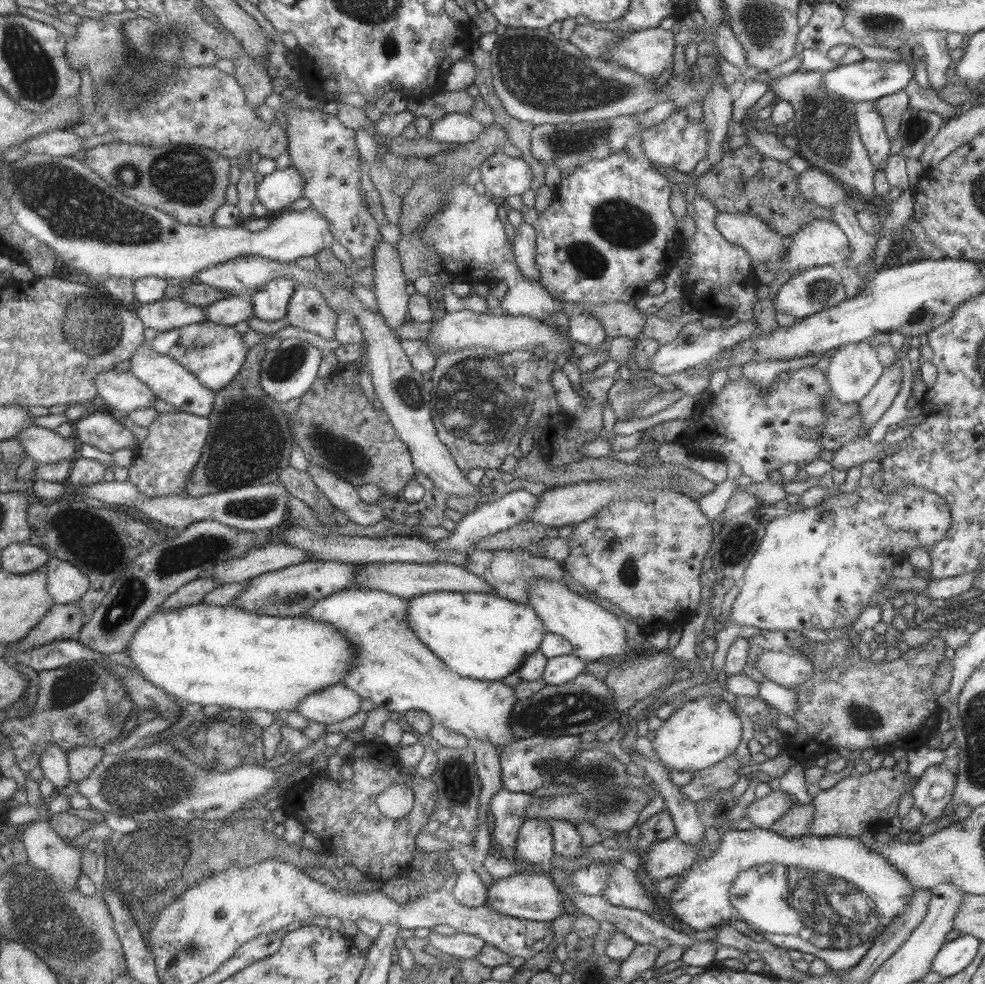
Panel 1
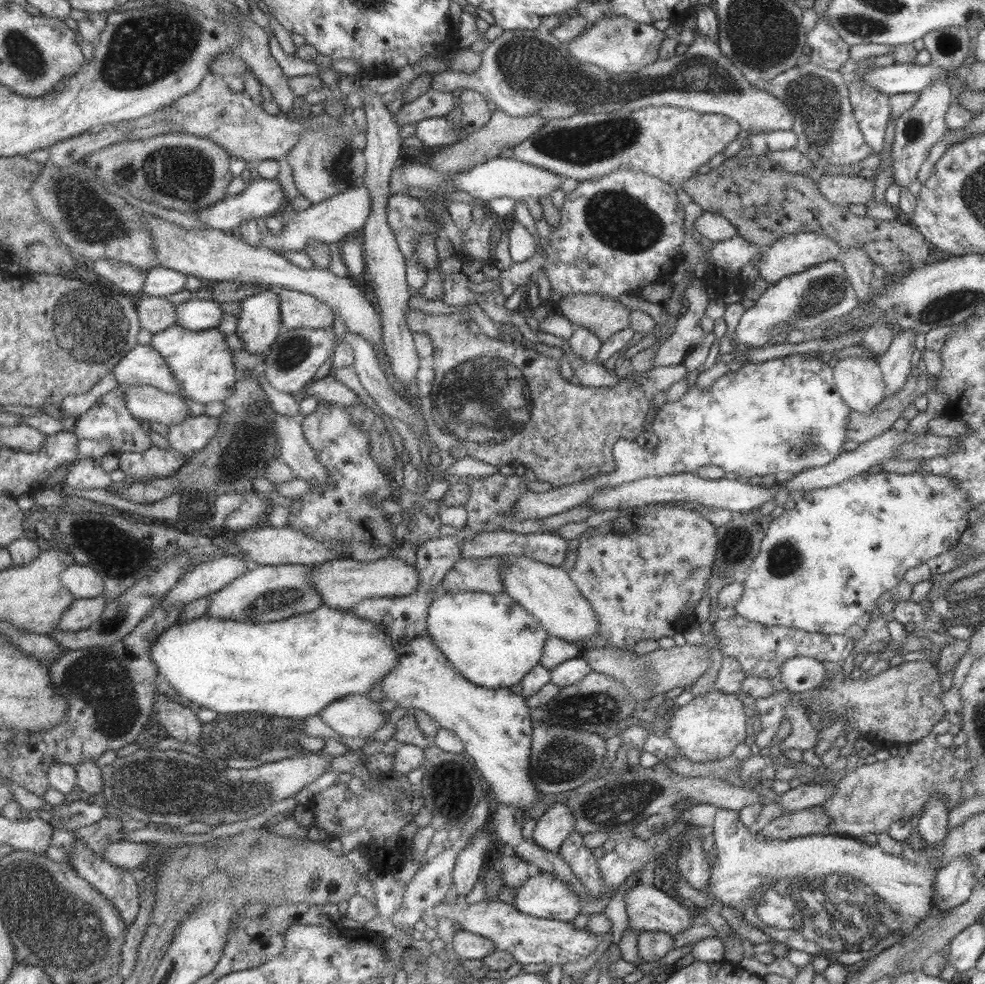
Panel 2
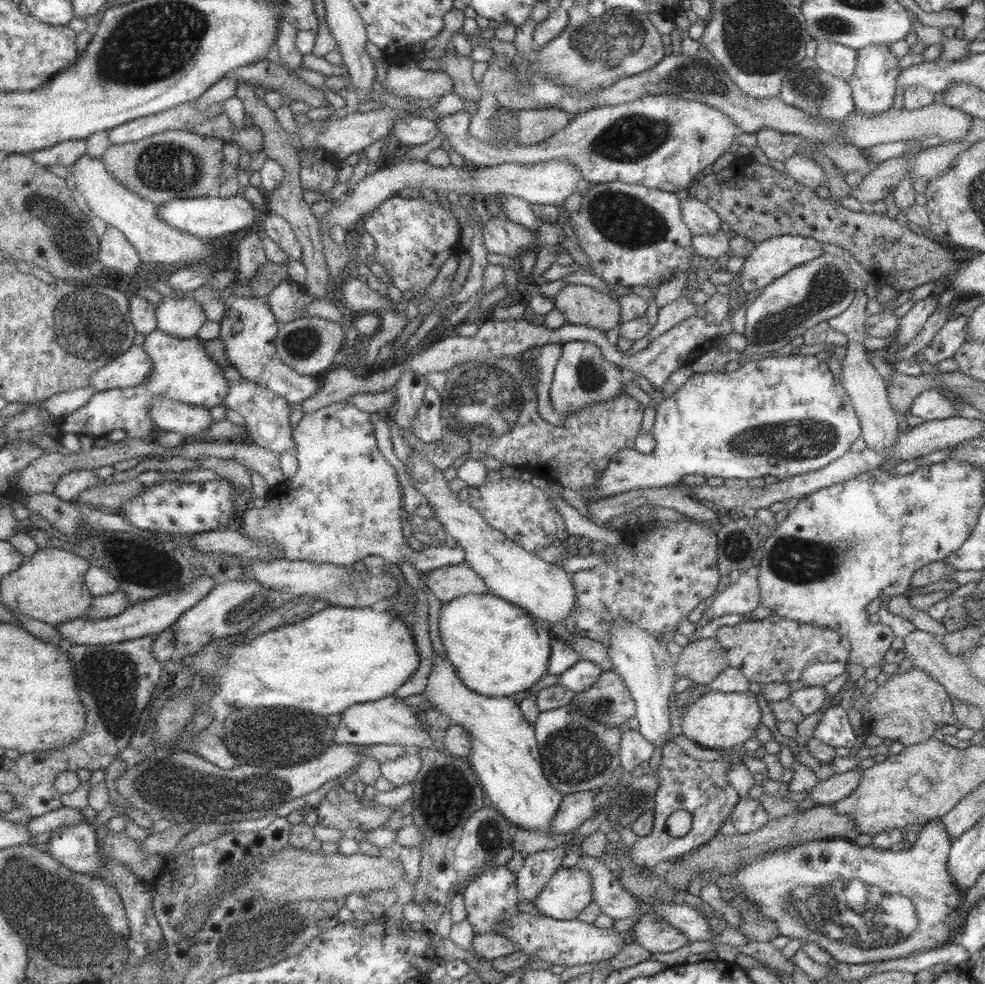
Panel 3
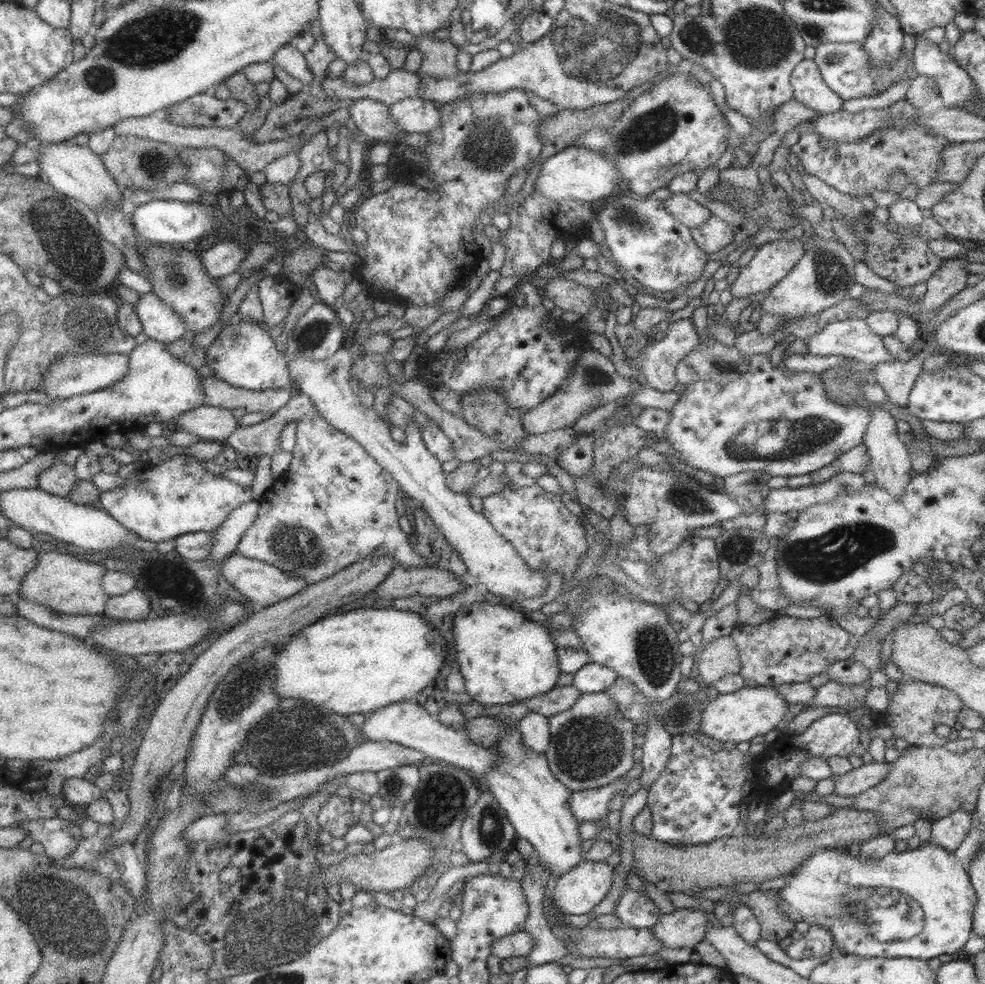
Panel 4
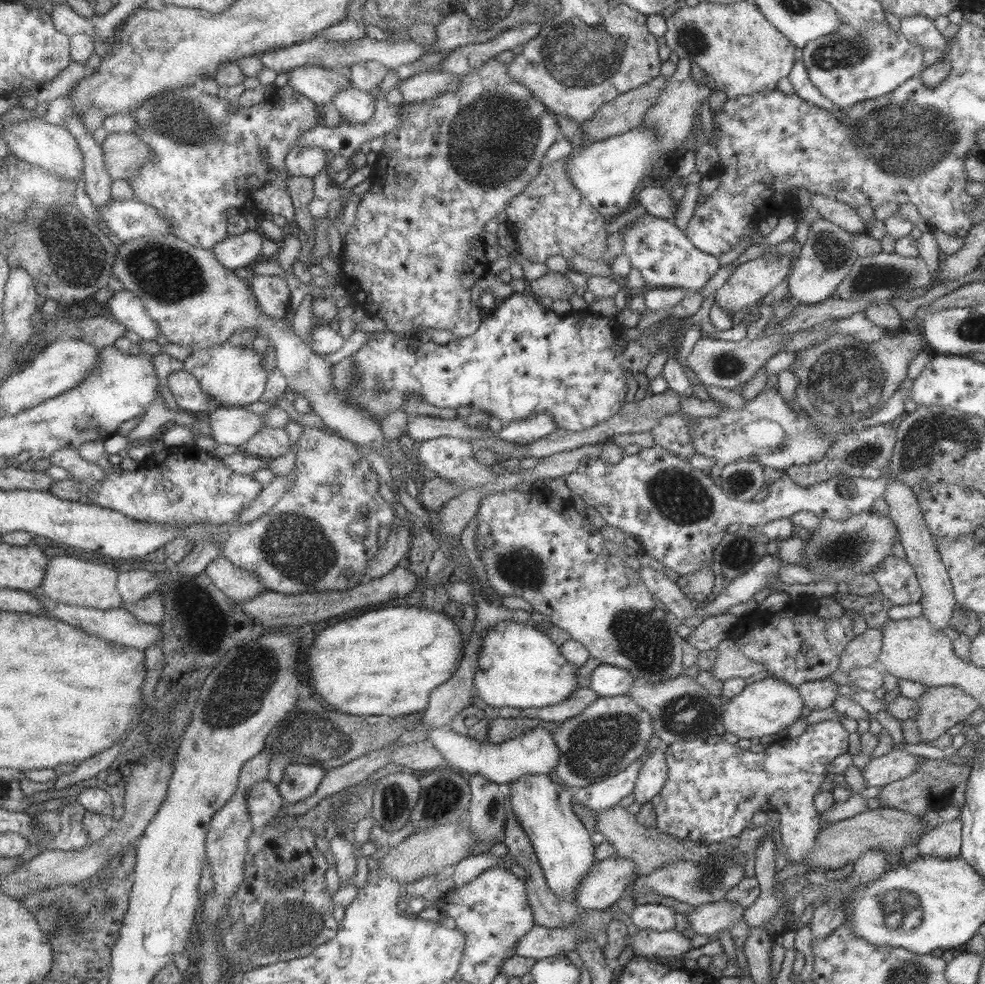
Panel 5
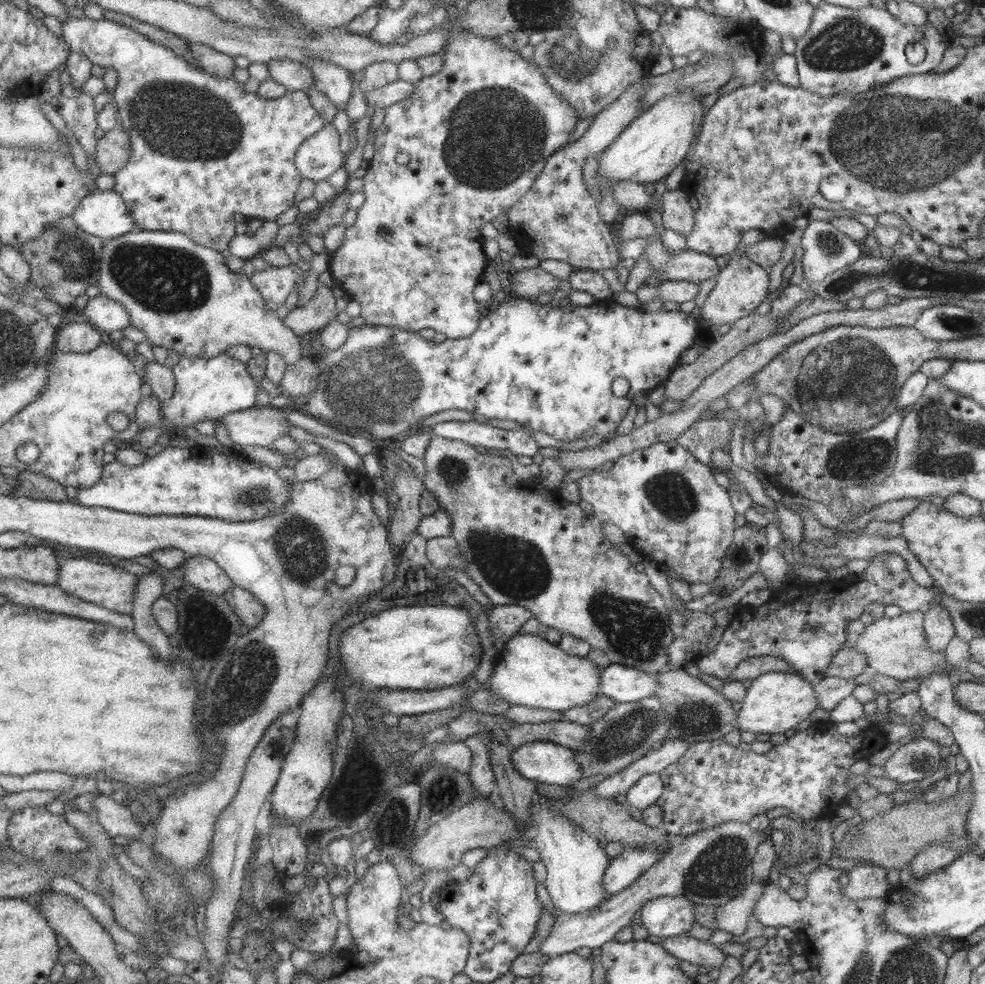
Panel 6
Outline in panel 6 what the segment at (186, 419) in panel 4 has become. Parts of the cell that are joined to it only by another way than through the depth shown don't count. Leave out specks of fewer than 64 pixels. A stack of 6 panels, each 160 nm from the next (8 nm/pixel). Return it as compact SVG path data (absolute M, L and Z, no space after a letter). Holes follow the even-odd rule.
M253 406L229 412L219 422L227 430L233 444L268 448L282 436L287 436L289 422L282 410L273 407Z

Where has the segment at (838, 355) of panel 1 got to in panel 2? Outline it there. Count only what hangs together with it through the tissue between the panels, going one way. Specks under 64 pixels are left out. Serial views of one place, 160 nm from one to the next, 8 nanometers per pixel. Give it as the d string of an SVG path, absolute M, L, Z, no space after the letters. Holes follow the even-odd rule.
M875 358L838 360L832 375L837 392L850 410L869 414L883 400L884 382Z

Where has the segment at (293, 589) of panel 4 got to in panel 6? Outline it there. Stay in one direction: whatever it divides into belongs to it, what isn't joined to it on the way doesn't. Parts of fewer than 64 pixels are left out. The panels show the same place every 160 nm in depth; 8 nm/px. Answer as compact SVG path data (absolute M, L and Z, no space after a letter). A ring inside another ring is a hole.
M197 555L186 556L180 564L180 578L189 586L211 594L222 595L234 584L210 558Z

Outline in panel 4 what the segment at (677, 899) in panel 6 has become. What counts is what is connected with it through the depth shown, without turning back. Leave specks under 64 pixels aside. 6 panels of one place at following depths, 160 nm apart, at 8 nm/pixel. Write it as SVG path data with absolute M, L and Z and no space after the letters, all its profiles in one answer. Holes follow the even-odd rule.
M629 888L621 893L614 910L614 916L622 926L634 929L655 926L661 914L659 908L645 894Z

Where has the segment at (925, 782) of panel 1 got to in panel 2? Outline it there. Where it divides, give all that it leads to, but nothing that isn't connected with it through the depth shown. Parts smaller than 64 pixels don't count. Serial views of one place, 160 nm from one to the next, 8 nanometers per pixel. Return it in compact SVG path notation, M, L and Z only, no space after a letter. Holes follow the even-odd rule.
M932 794L927 802L924 804L924 810L920 814L918 822L918 833L923 840L923 847L916 854L917 857L914 860L905 860L902 856L893 856L887 852L884 852L878 845L869 846L860 839L855 837L849 837L847 835L834 835L829 832L826 834L815 834L800 836L797 838L789 838L785 840L779 840L778 838L761 838L754 832L751 827L744 826L738 819L738 811L727 810L724 808L717 809L714 814L714 821L712 826L712 834L714 838L714 848L716 849L717 856L713 867L710 869L710 877L706 890L701 890L706 897L715 898L714 904L719 906L727 906L733 910L737 910L742 915L746 922L750 925L756 926L760 931L763 931L767 936L770 936L771 941L786 944L787 948L793 950L800 950L807 954L822 955L827 957L830 962L836 962L847 966L849 964L855 964L856 962L864 962L868 958L874 957L879 954L885 948L889 948L892 944L895 944L898 940L907 936L916 924L921 919L925 919L927 914L933 911L934 906L934 876L938 871L938 868L932 863L930 859L930 850L932 848L938 848L942 843L943 837L948 831L948 812L949 802L946 802L946 798L938 796L938 794Z

